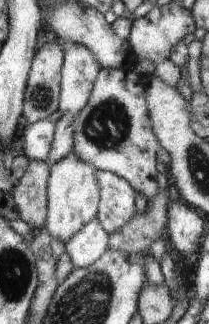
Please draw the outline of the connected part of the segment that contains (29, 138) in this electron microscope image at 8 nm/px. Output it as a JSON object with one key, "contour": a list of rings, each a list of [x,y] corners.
{"contour":[[[46,118],[36,123],[28,124],[23,135],[23,148],[29,161],[47,163],[51,153],[52,141],[55,137],[55,123]]]}

